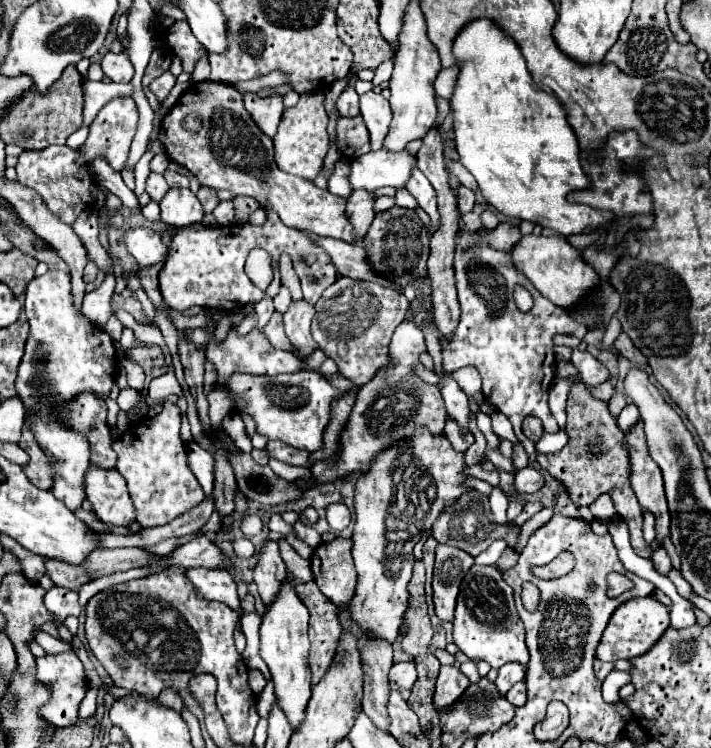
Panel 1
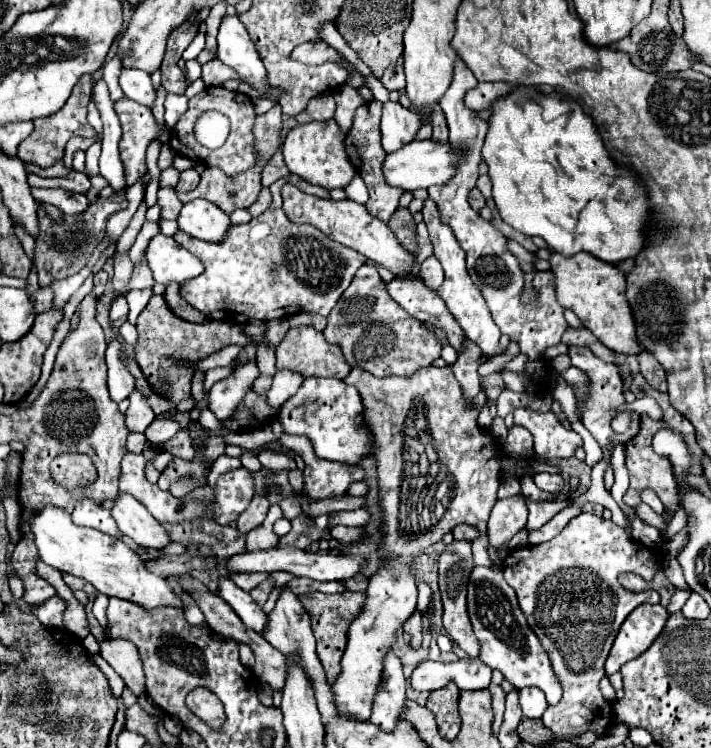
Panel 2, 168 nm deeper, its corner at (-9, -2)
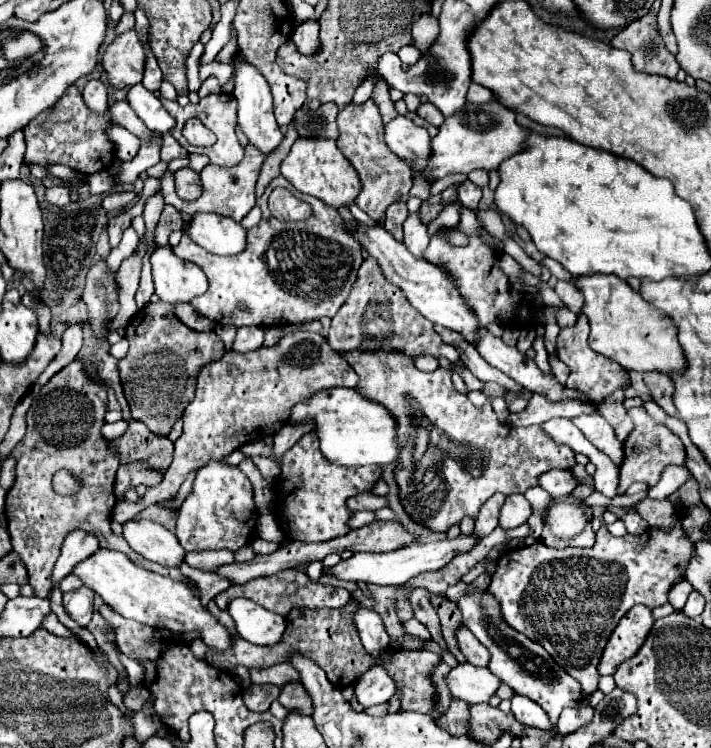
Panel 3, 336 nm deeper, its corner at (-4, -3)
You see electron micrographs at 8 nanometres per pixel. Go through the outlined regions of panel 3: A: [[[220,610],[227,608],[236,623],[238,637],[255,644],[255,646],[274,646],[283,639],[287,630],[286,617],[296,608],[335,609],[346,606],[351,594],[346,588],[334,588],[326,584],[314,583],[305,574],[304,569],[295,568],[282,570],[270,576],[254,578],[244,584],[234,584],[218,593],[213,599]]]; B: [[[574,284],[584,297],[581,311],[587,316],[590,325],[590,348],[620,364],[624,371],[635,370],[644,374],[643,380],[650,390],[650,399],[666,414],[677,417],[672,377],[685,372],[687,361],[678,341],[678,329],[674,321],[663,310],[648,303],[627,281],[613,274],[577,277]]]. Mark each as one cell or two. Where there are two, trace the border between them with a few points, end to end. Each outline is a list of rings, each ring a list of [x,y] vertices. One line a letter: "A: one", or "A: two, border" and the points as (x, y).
A: two, border (226, 607), (232, 599), (245, 597), (285, 617)
B: two, border (643, 373), (647, 371), (660, 371), (671, 377)

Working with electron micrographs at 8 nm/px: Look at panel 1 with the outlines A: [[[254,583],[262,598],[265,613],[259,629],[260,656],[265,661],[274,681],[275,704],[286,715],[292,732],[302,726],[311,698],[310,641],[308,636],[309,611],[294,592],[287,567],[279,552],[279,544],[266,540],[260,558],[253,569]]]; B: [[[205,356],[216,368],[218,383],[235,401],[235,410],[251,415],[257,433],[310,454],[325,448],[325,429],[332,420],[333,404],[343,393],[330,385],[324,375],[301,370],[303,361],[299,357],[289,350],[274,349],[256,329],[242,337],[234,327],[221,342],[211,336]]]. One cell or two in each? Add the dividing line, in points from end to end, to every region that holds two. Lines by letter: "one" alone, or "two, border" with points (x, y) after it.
A: two, border (288, 577), (282, 582), (273, 603), (266, 607)
B: two, border (300, 370), (271, 376), (235, 373), (223, 385)

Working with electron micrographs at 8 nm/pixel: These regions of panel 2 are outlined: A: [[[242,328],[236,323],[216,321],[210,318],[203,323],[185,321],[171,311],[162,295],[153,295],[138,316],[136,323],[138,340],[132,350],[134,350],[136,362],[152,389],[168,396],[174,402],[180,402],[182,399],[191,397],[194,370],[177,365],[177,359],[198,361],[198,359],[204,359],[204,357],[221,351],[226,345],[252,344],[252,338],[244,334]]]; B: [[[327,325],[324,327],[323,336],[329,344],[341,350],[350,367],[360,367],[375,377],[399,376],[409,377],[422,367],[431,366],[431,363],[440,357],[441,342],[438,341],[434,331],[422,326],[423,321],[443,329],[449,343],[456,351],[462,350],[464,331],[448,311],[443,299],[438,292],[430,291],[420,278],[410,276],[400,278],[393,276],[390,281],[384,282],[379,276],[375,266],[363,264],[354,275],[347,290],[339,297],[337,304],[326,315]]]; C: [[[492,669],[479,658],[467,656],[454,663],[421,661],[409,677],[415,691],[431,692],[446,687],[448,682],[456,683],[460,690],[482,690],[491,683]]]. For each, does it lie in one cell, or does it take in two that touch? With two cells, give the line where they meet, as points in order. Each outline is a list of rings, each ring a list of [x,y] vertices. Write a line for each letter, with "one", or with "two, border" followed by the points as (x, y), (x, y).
A: one
B: two, border (384, 282), (387, 293), (421, 322)
C: one

